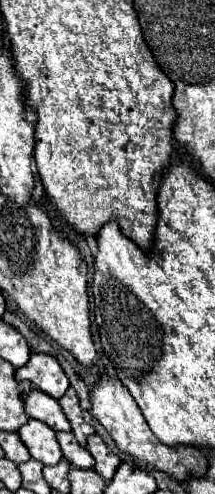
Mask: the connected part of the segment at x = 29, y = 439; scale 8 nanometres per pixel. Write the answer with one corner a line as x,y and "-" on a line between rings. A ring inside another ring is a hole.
29,420
25,426
19,428
17,434
23,438
25,446
29,448
31,458
43,462
45,466
55,466
63,458
55,432
45,422

